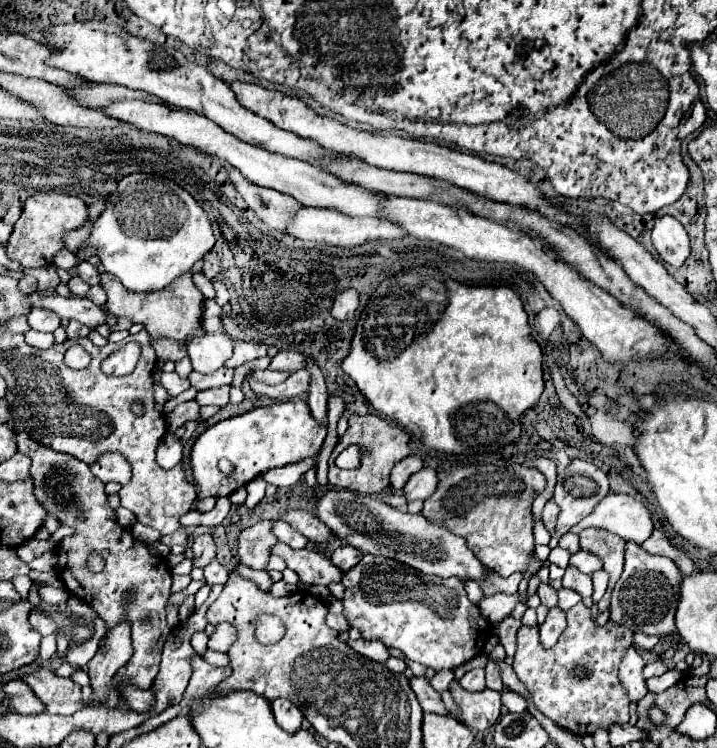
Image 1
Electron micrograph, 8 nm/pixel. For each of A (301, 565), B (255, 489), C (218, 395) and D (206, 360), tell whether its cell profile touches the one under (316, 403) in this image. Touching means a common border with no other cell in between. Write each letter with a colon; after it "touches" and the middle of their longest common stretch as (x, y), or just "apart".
A: apart
B: apart
C: apart
D: apart

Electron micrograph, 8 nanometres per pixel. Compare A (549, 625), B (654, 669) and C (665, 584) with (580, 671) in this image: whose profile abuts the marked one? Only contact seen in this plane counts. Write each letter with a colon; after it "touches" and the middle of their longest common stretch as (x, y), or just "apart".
A: touches (557, 639)
B: apart
C: touches (623, 624)

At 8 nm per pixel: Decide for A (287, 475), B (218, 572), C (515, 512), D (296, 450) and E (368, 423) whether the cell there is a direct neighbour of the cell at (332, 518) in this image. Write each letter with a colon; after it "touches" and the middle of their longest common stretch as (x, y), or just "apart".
A: apart
B: apart
C: touches (458, 535)
D: apart
E: touches (355, 492)

